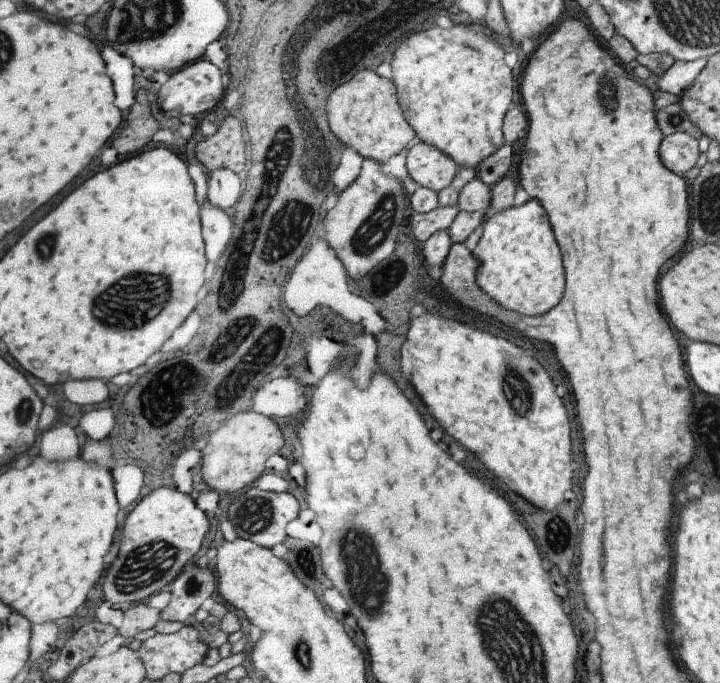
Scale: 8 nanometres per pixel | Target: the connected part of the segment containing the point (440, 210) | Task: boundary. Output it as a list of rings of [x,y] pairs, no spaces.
[[[457,204],[454,207],[439,206],[428,213],[414,213],[410,216],[410,230],[422,245],[436,232],[448,231],[459,212],[461,210]]]

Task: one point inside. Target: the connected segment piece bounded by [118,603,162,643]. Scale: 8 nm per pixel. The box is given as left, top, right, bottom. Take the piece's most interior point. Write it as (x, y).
(139, 617)

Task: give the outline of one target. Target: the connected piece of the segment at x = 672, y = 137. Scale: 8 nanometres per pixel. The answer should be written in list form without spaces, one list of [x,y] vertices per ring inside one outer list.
[[[673,133],[663,137],[659,146],[661,164],[680,177],[695,166],[699,154],[697,138],[689,133]]]

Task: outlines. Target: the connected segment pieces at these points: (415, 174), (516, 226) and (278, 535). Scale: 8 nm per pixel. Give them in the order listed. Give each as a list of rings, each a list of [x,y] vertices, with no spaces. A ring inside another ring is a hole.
[[[423,141],[408,150],[406,166],[411,179],[437,192],[445,190],[461,169],[441,149]]]
[[[531,200],[529,204],[525,203],[519,208],[511,207],[507,211],[497,213],[497,216],[486,220],[483,225],[482,237],[472,250],[479,263],[476,279],[481,290],[503,308],[518,315],[541,316],[551,308],[555,308],[565,294],[565,266],[563,266],[561,248],[557,244],[557,238],[545,208],[537,200]]]
[[[249,488],[234,498],[229,506],[229,518],[239,537],[252,540],[262,547],[272,549],[287,538],[287,524],[299,516],[299,500],[293,494]]]

